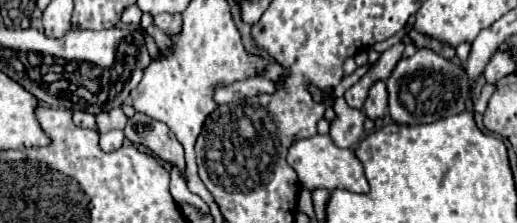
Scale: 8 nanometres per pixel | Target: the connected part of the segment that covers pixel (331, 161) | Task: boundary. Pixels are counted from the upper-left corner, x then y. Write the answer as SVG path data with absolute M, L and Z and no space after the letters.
M312 136L312 138L304 138L298 140L294 146L290 146L288 150L288 164L296 170L302 186L310 192L314 192L316 188L326 188L326 190L350 190L356 194L366 194L368 192L368 182L362 170L360 160L356 158L356 154L352 150L342 150L338 146L334 146L334 142L330 140L330 136Z

